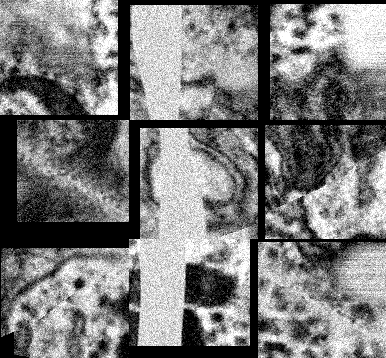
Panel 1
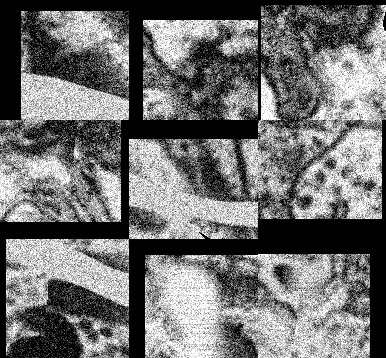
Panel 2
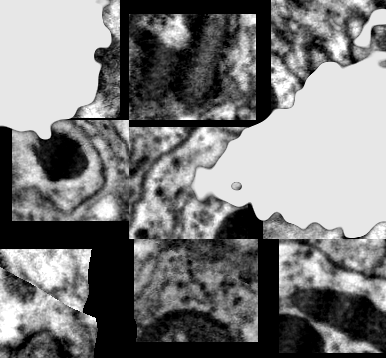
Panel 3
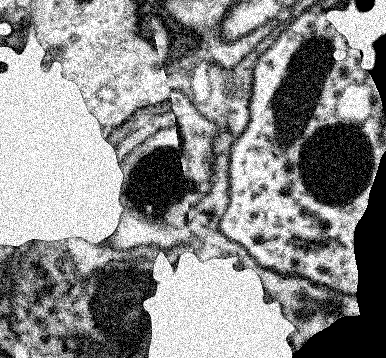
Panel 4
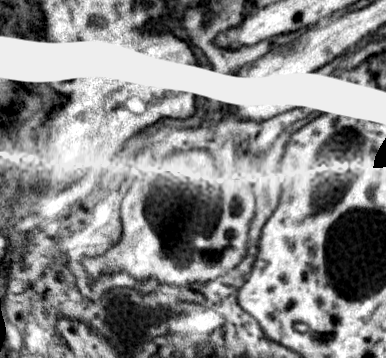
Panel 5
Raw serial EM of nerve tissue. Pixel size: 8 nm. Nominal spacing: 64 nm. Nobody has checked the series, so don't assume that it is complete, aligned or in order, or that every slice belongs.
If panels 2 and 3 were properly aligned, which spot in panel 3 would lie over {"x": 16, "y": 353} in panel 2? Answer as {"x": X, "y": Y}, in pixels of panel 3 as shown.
{"x": 230, "y": 226}

